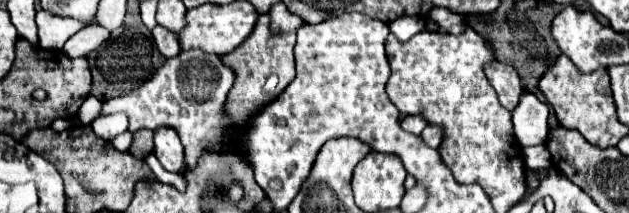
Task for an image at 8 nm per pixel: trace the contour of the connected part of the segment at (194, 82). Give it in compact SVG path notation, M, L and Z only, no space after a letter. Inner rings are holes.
M200 49L182 51L178 57L168 59L158 73L146 85L140 89L134 89L132 93L112 99L102 105L102 113L126 113L128 115L128 131L138 129L156 129L156 127L172 127L178 131L184 153L186 153L186 165L192 169L204 149L210 149L214 145L216 137L220 139L224 133L224 127L228 127L228 119L222 115L224 99L234 83L234 73L222 65L218 55L208 55Z

